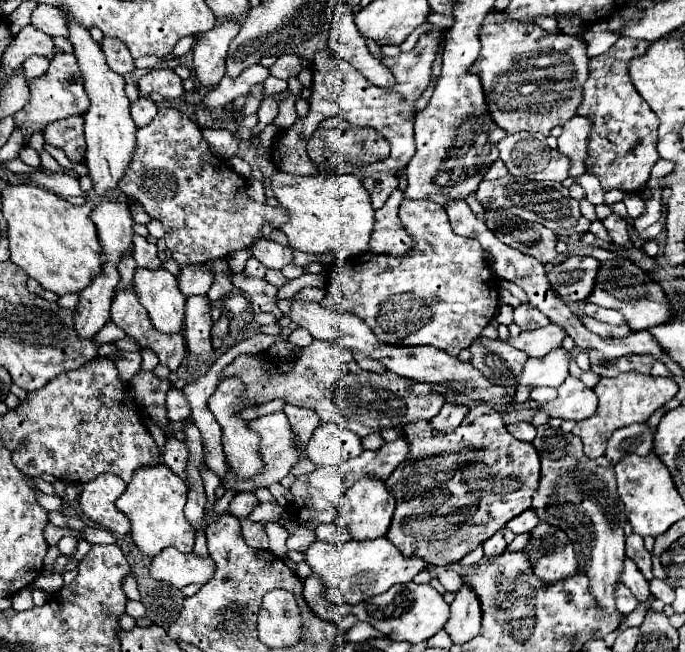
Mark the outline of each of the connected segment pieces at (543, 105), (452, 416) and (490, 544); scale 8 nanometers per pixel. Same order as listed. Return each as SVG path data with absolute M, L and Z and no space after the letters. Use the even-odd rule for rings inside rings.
M491 11L481 25L479 31L481 51L477 61L471 67L471 73L481 79L487 109L507 135L529 131L529 133L543 133L545 137L557 125L565 125L577 111L583 99L583 83L587 81L587 63L589 57L585 55L585 41L579 37L569 37L563 33L549 33L541 29L537 23L517 23L505 17L501 11Z
M449 401L443 405L439 415L435 419L431 419L433 429L441 431L441 433L451 433L451 431L455 431L455 427L461 423L461 419L467 413L469 413L469 407L457 403L457 401Z
M497 531L495 535L491 535L485 543L483 543L483 549L485 549L485 557L487 559L495 559L495 555L501 555L505 551L507 543L503 539L503 531Z

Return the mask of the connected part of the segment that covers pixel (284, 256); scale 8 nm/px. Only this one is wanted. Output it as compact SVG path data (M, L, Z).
M259 239L251 251L253 257L257 257L265 267L273 267L273 269L283 269L293 259L293 251L289 247L267 239Z

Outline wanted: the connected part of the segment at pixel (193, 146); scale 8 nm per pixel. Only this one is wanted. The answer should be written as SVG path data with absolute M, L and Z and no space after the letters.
M175 107L159 109L155 119L137 131L137 145L127 167L123 181L119 183L123 193L141 203L151 219L157 219L165 227L165 241L171 257L183 265L201 265L213 259L225 259L229 253L237 249L247 249L261 235L263 223L271 223L279 227L287 215L283 215L281 207L261 205L247 197L247 181L237 175L227 163L221 163L211 151L209 143L201 135L201 129L183 115Z

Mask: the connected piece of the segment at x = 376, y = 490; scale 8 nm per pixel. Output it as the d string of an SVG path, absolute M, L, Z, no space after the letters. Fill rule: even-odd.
M361 479L359 483L355 483L355 487L351 487L351 491L347 491L343 503L339 505L335 523L341 529L345 529L347 535L355 541L377 539L385 537L393 511L395 511L395 499L391 499L391 493L387 493L385 483L379 479Z

